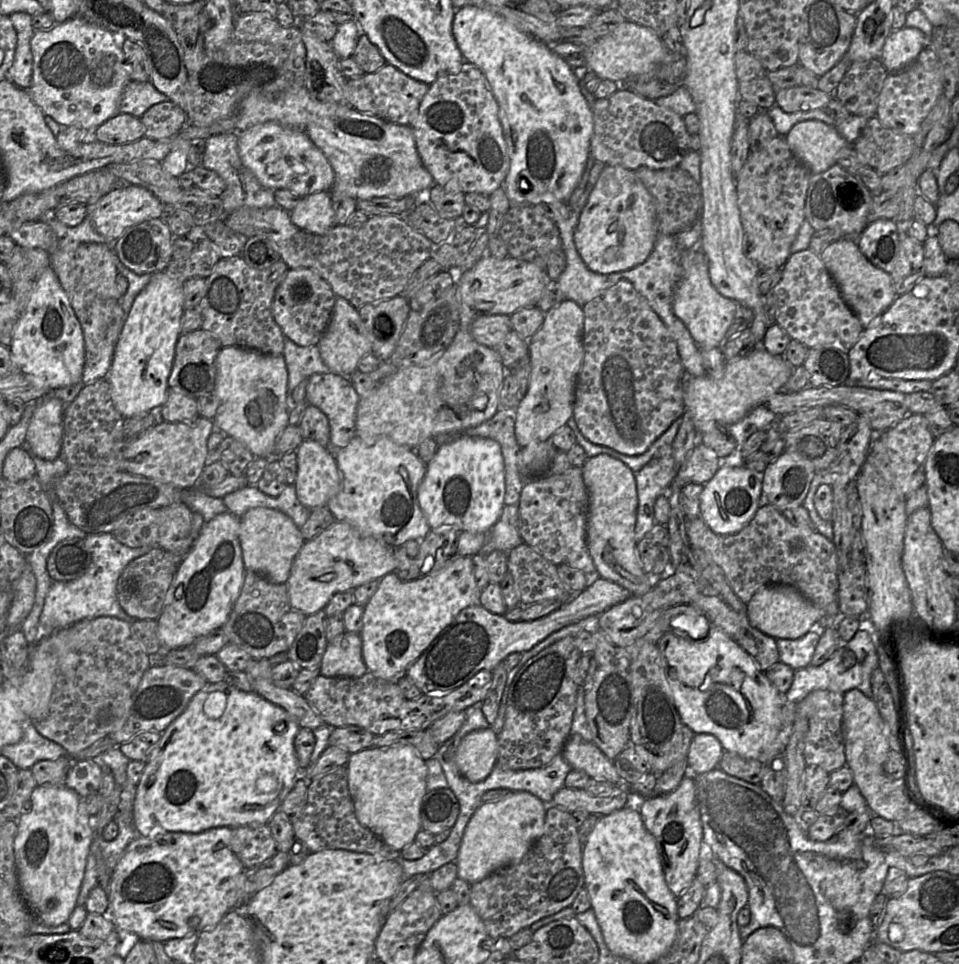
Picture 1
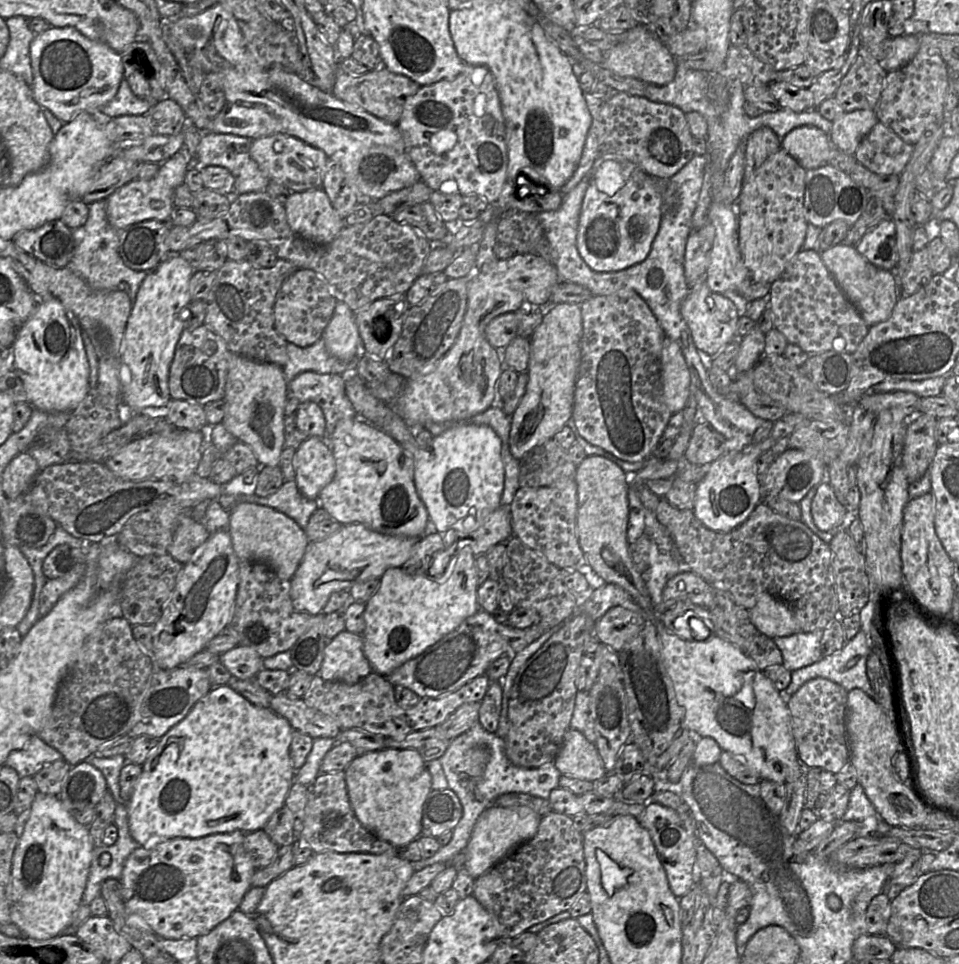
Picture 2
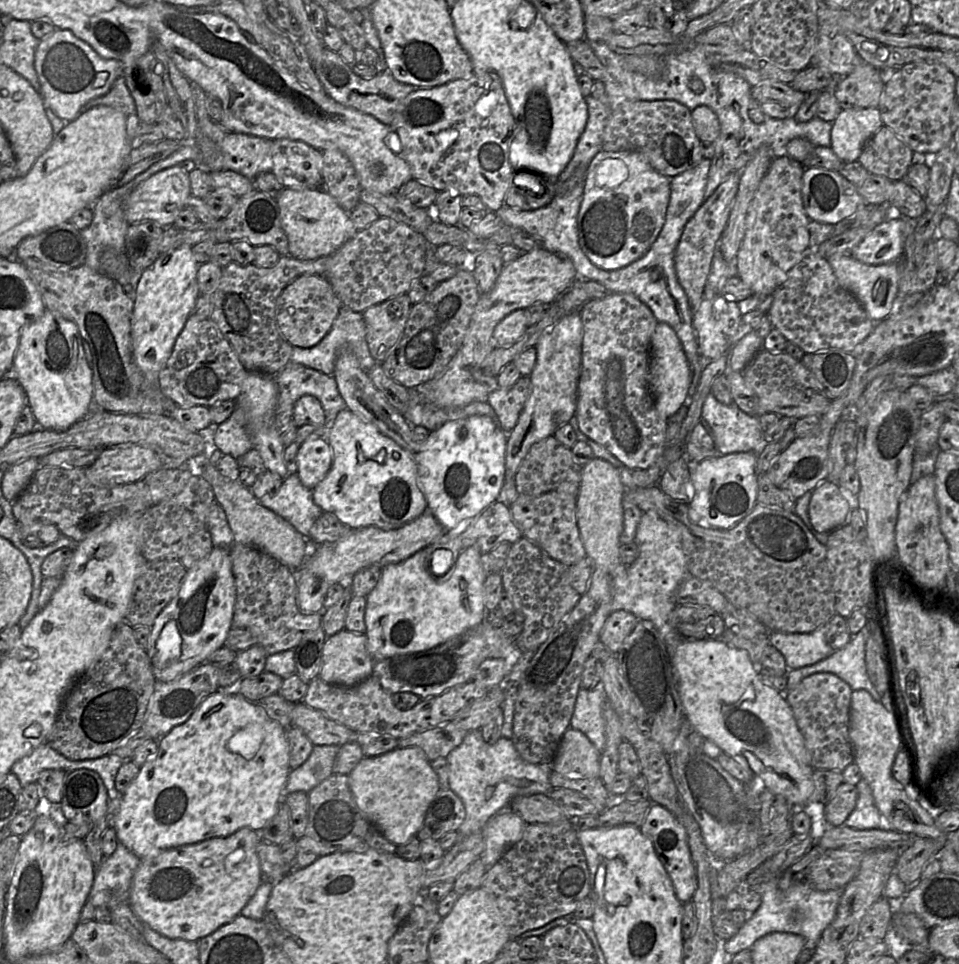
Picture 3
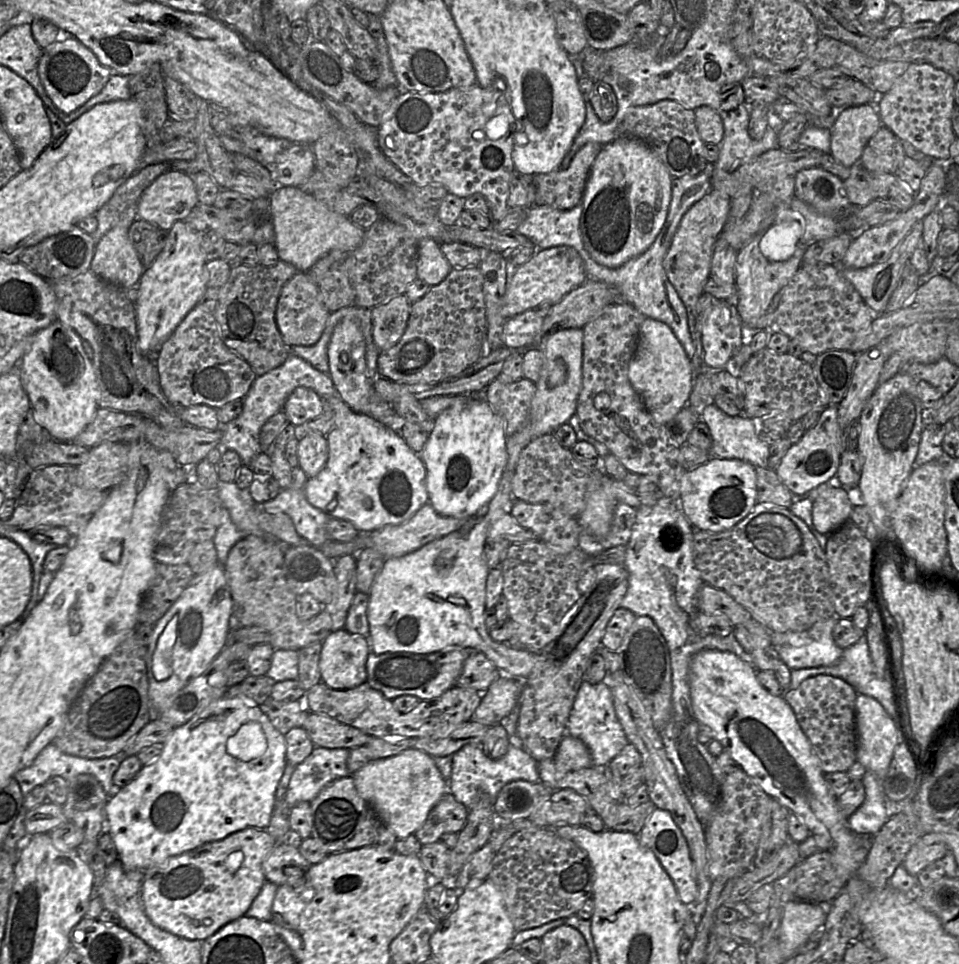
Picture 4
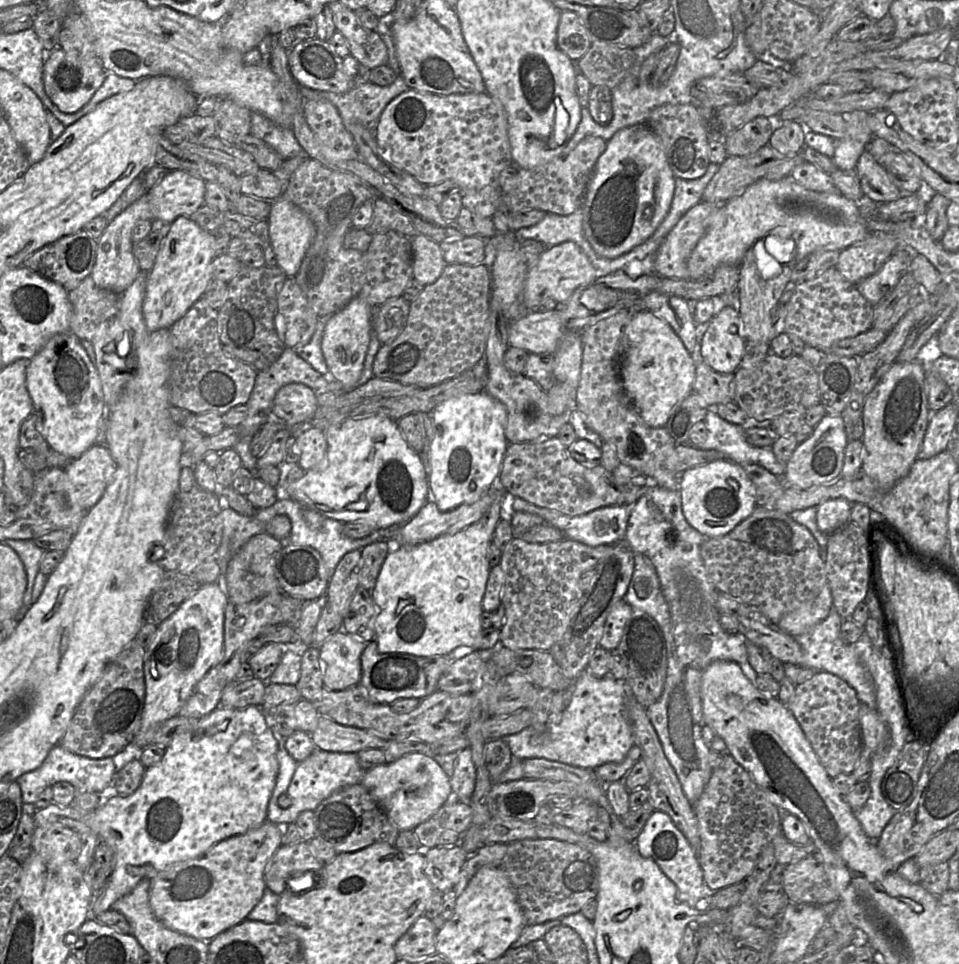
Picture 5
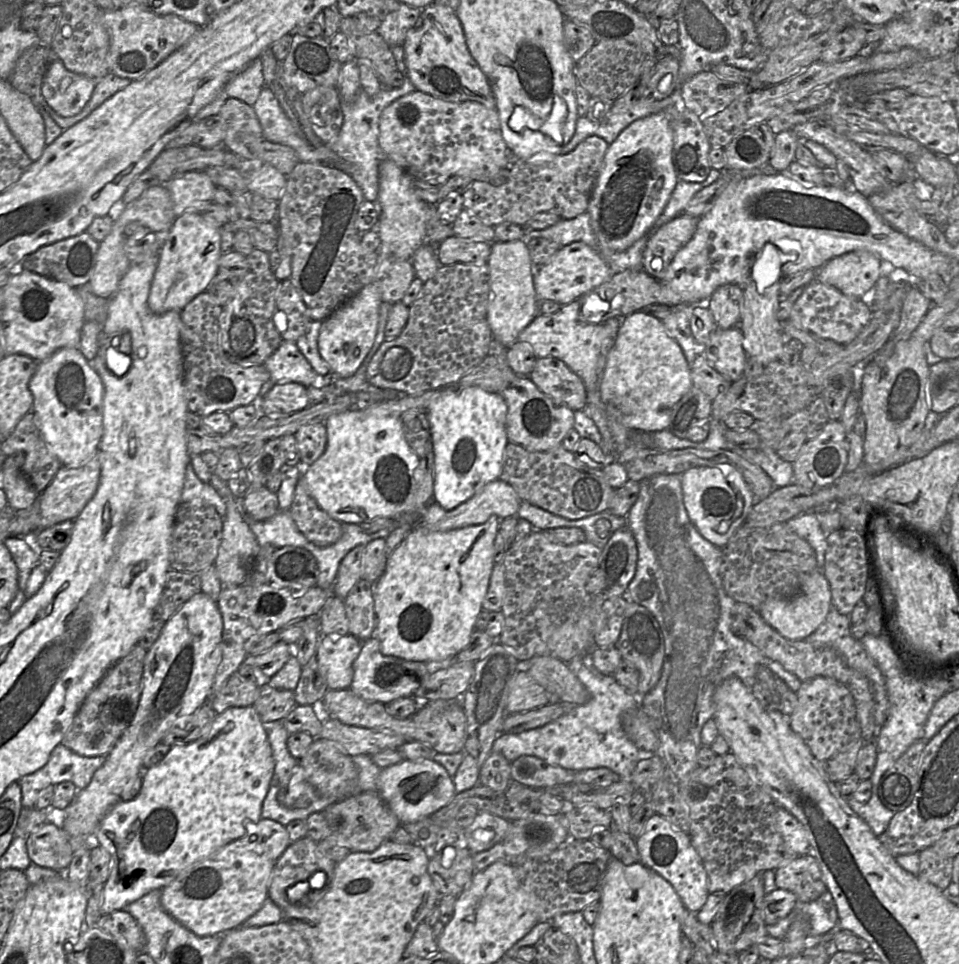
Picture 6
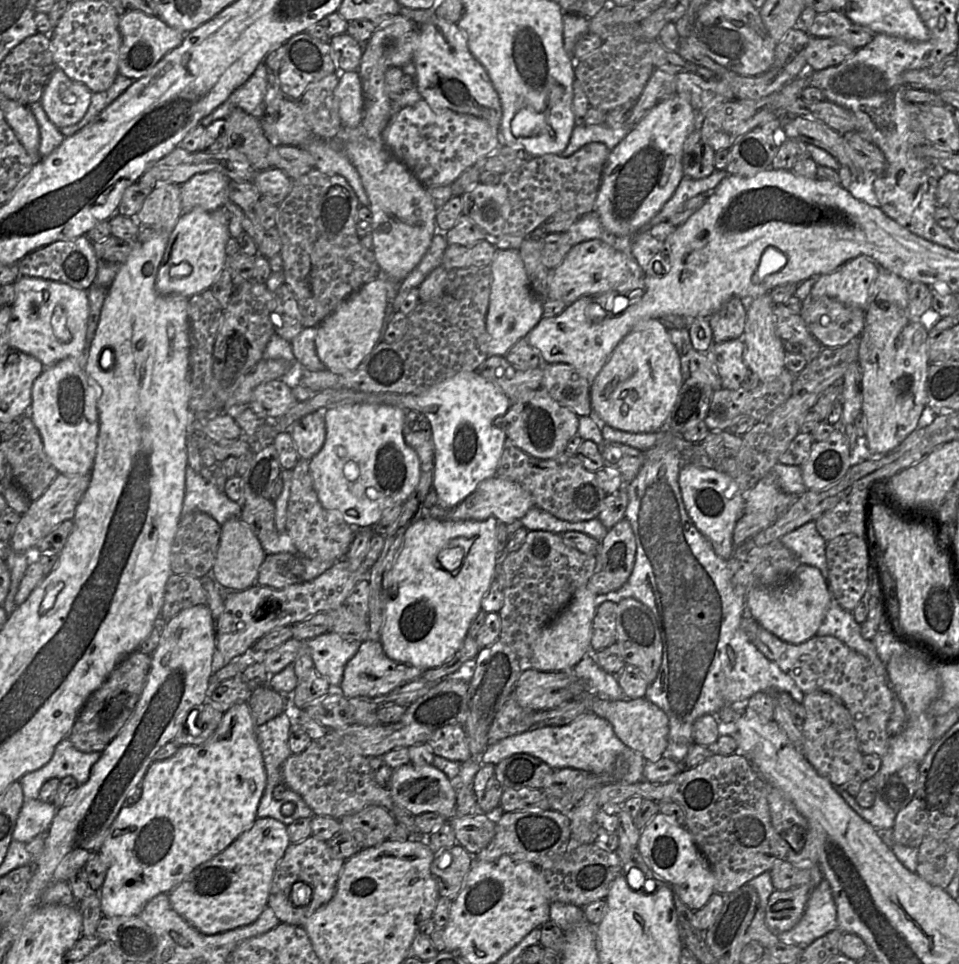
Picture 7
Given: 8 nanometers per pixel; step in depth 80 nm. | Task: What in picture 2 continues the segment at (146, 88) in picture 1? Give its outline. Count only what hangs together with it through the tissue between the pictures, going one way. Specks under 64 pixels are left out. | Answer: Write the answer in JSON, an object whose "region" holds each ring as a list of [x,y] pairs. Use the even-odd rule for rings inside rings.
{"region":[[[123,79],[117,94],[101,108],[101,112],[111,118],[122,115],[146,115],[155,104],[147,99],[137,97],[128,82]]]}

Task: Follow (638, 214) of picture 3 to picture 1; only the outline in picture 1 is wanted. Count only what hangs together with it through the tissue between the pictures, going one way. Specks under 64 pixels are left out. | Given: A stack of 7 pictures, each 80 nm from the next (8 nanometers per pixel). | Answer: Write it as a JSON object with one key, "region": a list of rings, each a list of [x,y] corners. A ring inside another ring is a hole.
{"region":[[[605,165],[574,233],[574,242],[584,263],[602,274],[628,270],[646,261],[657,237],[655,201],[635,171],[621,165]]]}

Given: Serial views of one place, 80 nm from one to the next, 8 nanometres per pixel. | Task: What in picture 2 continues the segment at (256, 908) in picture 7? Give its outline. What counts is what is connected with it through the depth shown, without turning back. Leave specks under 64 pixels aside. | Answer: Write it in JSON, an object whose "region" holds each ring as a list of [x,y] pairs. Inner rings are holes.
{"region":[[[245,832],[218,833],[202,838],[173,838],[139,846],[126,859],[120,883],[128,914],[140,916],[159,938],[198,938],[226,920],[251,887],[255,869],[244,846]]]}

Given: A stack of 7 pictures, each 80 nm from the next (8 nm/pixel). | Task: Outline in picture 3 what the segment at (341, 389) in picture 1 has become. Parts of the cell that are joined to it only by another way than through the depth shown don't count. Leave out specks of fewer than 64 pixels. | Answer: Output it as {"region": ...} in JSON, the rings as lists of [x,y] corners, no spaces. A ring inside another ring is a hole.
{"region":[[[289,363],[281,371],[274,376],[278,387],[278,409],[293,409],[295,402],[304,395],[312,395],[316,397],[324,410],[325,423],[327,433],[333,425],[337,414],[347,408],[346,403],[340,395],[335,378],[332,375],[323,374],[312,368],[308,368],[301,364]]]}

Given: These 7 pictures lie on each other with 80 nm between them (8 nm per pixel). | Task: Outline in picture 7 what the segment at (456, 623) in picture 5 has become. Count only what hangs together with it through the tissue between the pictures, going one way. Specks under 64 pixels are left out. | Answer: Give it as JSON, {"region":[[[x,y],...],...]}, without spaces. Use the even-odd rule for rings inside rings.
{"region":[[[421,518],[405,533],[403,546],[388,577],[388,597],[381,634],[383,651],[391,660],[428,670],[451,659],[461,648],[468,629],[481,609],[496,570],[498,520],[450,521]]]}

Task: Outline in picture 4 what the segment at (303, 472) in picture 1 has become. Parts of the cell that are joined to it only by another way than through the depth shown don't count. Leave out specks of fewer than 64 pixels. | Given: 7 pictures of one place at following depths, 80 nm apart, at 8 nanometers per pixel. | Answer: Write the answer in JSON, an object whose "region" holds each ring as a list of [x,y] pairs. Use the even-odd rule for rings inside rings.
{"region":[[[309,433],[298,442],[298,467],[308,478],[316,476],[328,459],[326,437],[319,433]]]}

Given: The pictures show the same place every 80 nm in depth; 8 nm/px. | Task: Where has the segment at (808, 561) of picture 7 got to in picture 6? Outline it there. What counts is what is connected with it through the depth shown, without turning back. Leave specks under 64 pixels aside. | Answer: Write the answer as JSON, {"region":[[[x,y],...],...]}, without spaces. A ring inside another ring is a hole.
{"region":[[[814,511],[799,514],[789,519],[786,525],[810,544],[816,555],[817,568],[823,569],[827,549],[827,535],[820,527],[818,514]]]}

